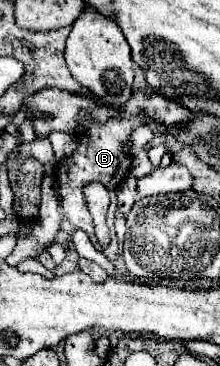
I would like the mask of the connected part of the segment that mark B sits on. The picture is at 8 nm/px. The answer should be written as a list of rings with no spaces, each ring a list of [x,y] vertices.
[[[135,90],[129,98],[129,102],[125,102],[125,106],[113,106],[117,110],[121,110],[121,118],[111,118],[109,122],[97,122],[97,126],[89,126],[89,130],[83,130],[81,134],[77,134],[77,150],[67,156],[65,160],[61,160],[57,164],[57,190],[61,196],[61,214],[75,226],[81,228],[85,232],[93,232],[93,220],[85,202],[85,194],[83,188],[89,182],[101,182],[105,184],[105,188],[109,190],[111,198],[111,210],[109,210],[109,220],[113,220],[115,208],[117,208],[117,198],[115,192],[119,188],[119,184],[125,180],[125,176],[129,174],[131,168],[131,156],[125,152],[125,146],[129,144],[129,135],[137,126],[141,126],[145,122],[145,118],[141,118],[141,114],[149,114],[149,118],[157,118],[157,122],[165,125],[175,124],[175,122],[185,122],[185,120],[193,120],[195,114],[189,112],[187,108],[179,106],[173,100],[167,100],[165,96],[161,96],[159,92],[143,92],[143,90]]]

